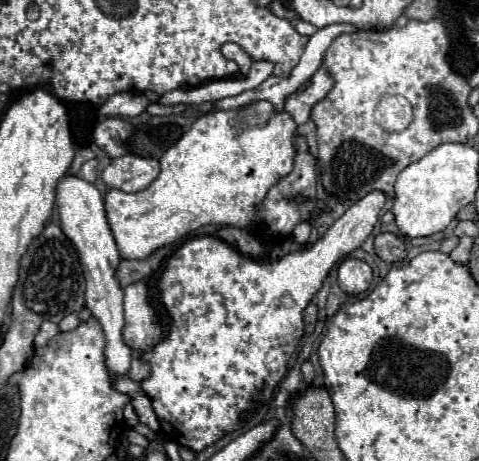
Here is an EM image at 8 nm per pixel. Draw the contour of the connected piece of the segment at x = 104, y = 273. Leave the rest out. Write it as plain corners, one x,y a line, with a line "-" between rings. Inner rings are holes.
65,176
57,186
57,210
59,210
59,218
61,218
61,230
77,248
77,254
79,254
79,260
83,266
83,274
85,274
85,282
87,282
87,292
85,292
87,304
85,306
93,314
93,318
101,324
103,334
105,334
105,366
111,376
111,386
119,394
129,396
129,402
135,408
139,422
155,432
155,430
159,430
159,422
151,408
151,400
147,398
147,394
143,394
141,384
127,376
129,368
131,368
133,350
123,342
123,326
125,326
123,288
119,286
119,280
115,276
117,266
121,262
121,254
115,244
115,238
111,234
111,228
107,224
103,198
93,184
81,180
81,178
75,178
75,176

